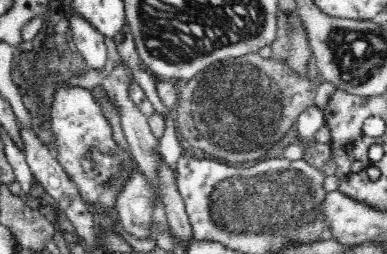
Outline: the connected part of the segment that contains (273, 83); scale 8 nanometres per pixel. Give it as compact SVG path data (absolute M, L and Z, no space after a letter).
M258 52L209 65L189 81L175 82L179 90L177 133L186 146L197 148L211 157L233 165L252 164L264 158L267 150L297 124L301 113L316 107L318 86L305 74L299 74L281 58L265 59Z

